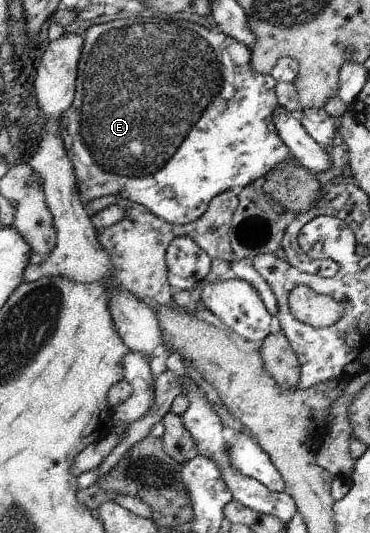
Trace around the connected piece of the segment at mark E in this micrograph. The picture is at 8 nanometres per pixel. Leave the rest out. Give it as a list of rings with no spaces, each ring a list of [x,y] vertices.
[[[136,17],[112,20],[103,24],[93,24],[85,32],[84,35],[85,43],[83,46],[83,53],[81,54],[79,60],[78,72],[76,75],[76,92],[75,97],[72,101],[71,107],[63,113],[61,117],[61,139],[63,139],[63,145],[65,145],[65,151],[67,151],[67,157],[71,160],[71,165],[73,165],[73,171],[75,171],[77,189],[82,191],[81,197],[85,205],[90,204],[93,199],[101,199],[105,196],[119,196],[129,201],[141,204],[149,211],[154,212],[161,219],[168,220],[170,224],[181,224],[185,225],[195,221],[200,215],[203,215],[205,211],[208,210],[209,202],[212,201],[216,195],[223,193],[224,191],[231,190],[232,187],[246,187],[253,184],[254,181],[263,181],[263,178],[269,171],[273,171],[275,167],[281,165],[281,163],[286,163],[292,160],[289,148],[283,143],[283,140],[279,137],[277,133],[277,128],[273,123],[273,111],[277,109],[280,105],[278,104],[278,97],[276,96],[275,85],[277,82],[273,79],[271,74],[261,74],[253,72],[250,66],[250,60],[252,55],[252,49],[249,49],[247,45],[235,41],[233,37],[225,35],[225,33],[220,30],[207,29],[197,23],[191,23],[187,20],[165,20],[157,19],[157,21],[147,21],[147,19],[137,19]]]

